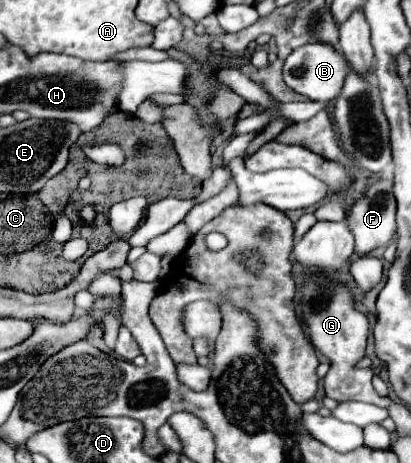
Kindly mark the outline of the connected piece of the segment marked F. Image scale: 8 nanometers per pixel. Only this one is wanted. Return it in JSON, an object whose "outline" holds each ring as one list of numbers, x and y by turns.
{"outline":[[379,180,377,184,371,184,365,192,363,198,359,198,347,218,345,218,351,234,355,236,355,254,357,256,365,256,369,252,373,252,375,248,385,246,393,236,395,236,395,196,393,196,393,182,389,180]]}

